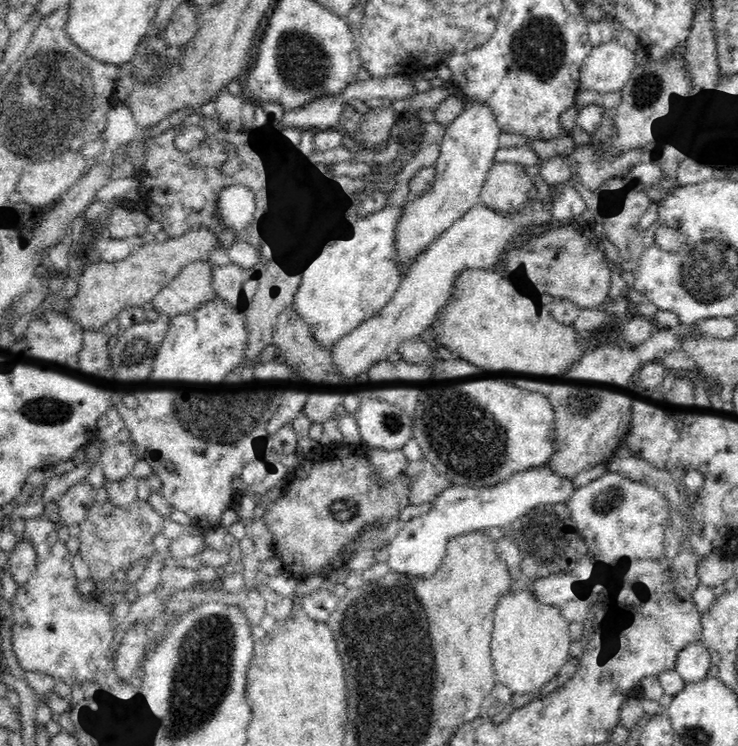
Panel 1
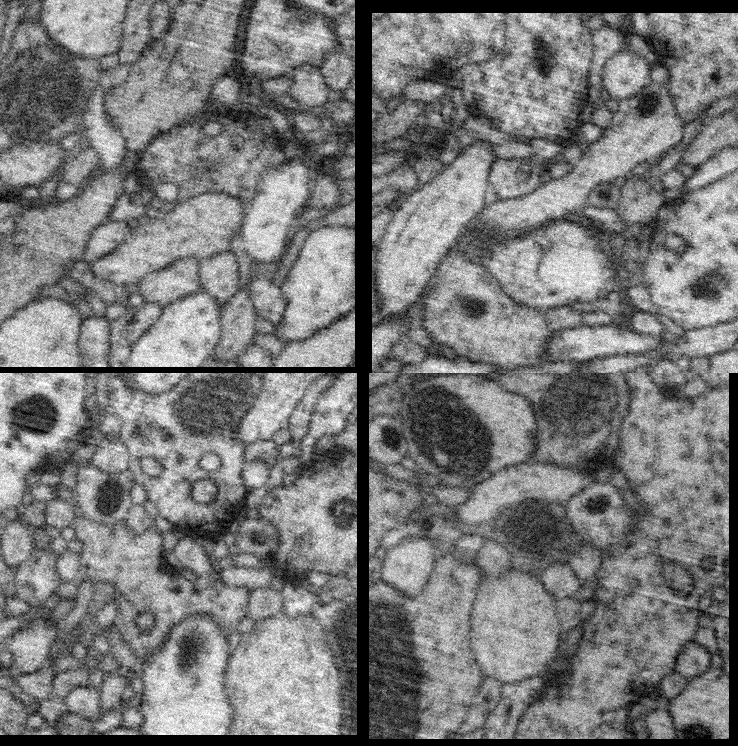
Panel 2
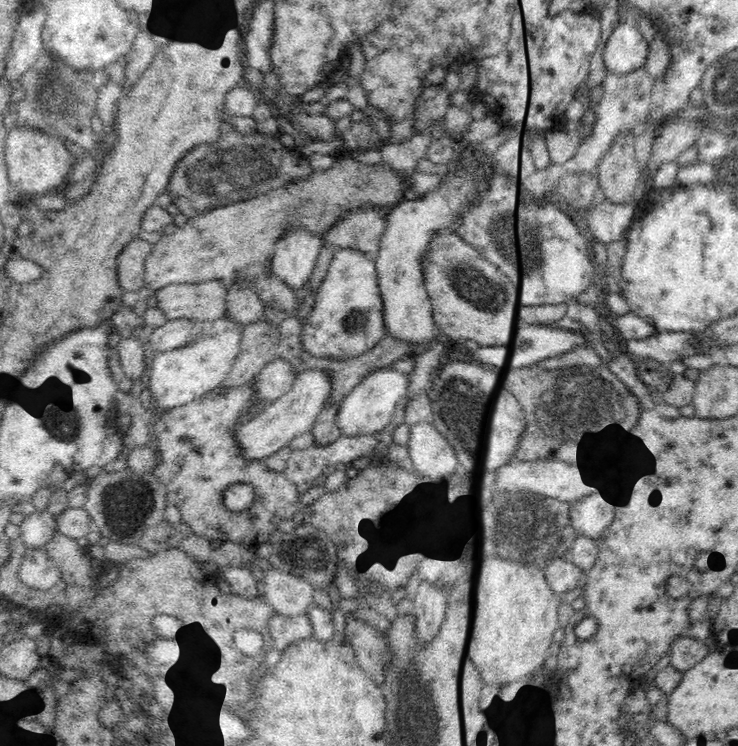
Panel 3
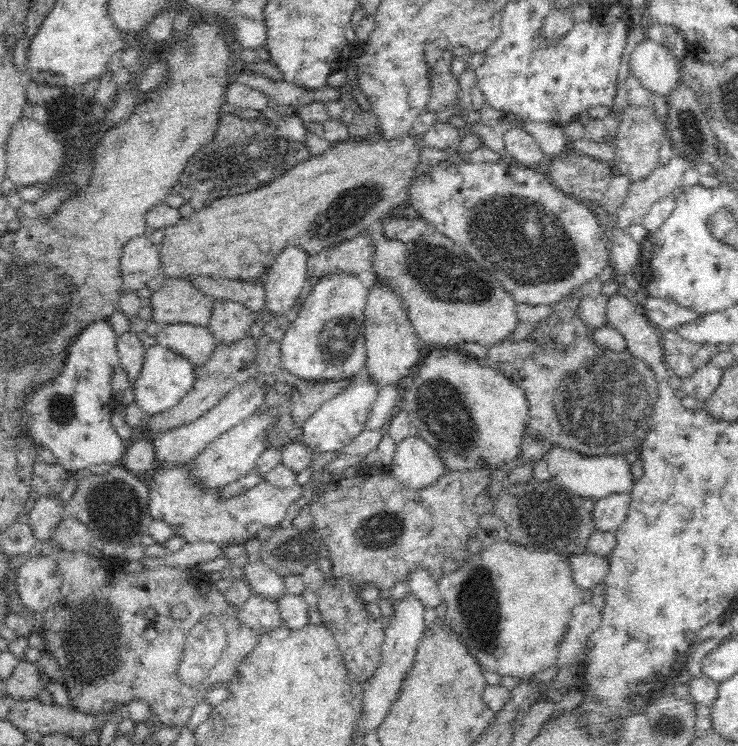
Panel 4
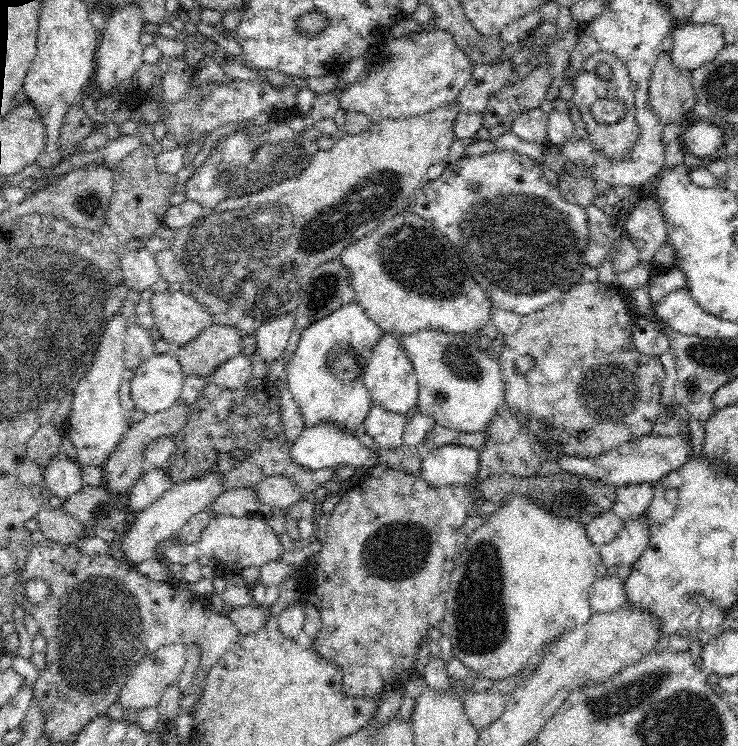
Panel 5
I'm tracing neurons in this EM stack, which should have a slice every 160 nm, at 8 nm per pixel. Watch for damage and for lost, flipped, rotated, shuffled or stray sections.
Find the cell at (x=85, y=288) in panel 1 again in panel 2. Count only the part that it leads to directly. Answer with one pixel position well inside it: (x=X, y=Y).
(x=204, y=226)

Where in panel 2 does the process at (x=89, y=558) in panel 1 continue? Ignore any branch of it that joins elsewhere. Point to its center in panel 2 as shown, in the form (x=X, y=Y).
(x=134, y=564)

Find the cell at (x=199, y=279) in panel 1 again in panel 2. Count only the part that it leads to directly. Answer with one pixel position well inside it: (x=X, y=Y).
(x=183, y=277)

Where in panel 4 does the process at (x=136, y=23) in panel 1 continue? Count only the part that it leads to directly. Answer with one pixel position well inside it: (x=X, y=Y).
(x=74, y=46)

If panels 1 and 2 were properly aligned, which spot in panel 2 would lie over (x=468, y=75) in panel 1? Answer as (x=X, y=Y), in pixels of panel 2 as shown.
(x=471, y=83)

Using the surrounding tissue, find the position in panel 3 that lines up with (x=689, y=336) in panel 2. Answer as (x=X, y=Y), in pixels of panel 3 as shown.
(x=666, y=343)

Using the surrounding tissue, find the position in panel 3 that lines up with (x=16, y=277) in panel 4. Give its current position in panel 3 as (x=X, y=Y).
(x=20, y=288)

